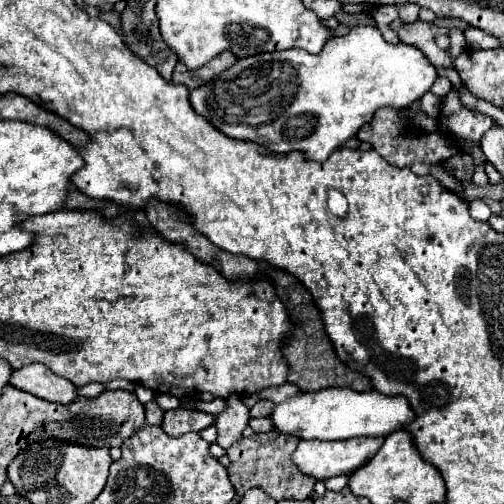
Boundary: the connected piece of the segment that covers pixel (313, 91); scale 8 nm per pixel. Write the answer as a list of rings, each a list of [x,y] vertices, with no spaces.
[[[355,26],[351,28],[347,34],[343,36],[331,36],[329,42],[323,46],[323,50],[319,54],[309,54],[307,50],[301,48],[291,48],[291,50],[281,50],[281,52],[269,52],[269,54],[255,54],[255,56],[247,56],[247,58],[239,58],[231,68],[227,68],[227,72],[221,72],[215,80],[211,80],[211,84],[205,84],[203,88],[197,88],[191,92],[189,100],[191,106],[195,108],[195,112],[199,112],[203,118],[207,118],[215,128],[219,128],[223,134],[227,134],[229,138],[235,140],[253,140],[257,144],[267,146],[271,152],[291,152],[291,150],[303,150],[307,154],[307,158],[311,160],[327,160],[331,152],[335,152],[343,142],[347,142],[349,138],[355,138],[357,132],[369,124],[375,116],[375,112],[379,108],[393,108],[393,110],[403,110],[407,106],[411,106],[413,102],[417,102],[425,92],[431,90],[433,82],[437,80],[438,72],[429,62],[429,58],[413,44],[405,44],[405,42],[397,42],[397,44],[389,44],[383,36],[381,30],[377,26]]]

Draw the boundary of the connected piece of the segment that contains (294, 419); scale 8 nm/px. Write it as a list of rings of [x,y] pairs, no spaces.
[[[323,388],[319,392],[301,392],[275,406],[271,412],[275,430],[299,436],[303,440],[349,440],[359,436],[389,436],[415,420],[415,412],[403,396],[385,396],[377,390],[355,392],[351,388]]]

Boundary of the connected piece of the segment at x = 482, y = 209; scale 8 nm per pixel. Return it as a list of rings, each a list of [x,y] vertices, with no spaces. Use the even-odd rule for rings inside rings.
[[[473,200],[469,212],[471,212],[473,220],[489,220],[489,216],[491,216],[491,208],[483,200]]]

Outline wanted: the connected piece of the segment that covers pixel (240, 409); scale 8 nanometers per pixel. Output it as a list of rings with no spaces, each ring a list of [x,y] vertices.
[[[239,396],[227,398],[229,408],[215,416],[215,428],[217,428],[217,444],[221,448],[229,448],[233,442],[237,442],[243,434],[243,430],[249,424],[249,410],[241,402]]]

